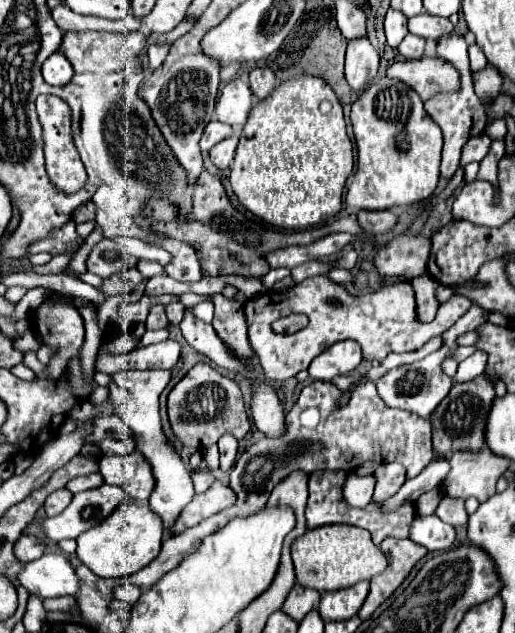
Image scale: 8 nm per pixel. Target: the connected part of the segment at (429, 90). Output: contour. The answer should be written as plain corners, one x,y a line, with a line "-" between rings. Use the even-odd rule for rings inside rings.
418,58
396,62
388,68
388,76
410,84
426,102
442,92
458,92
460,72
440,58

